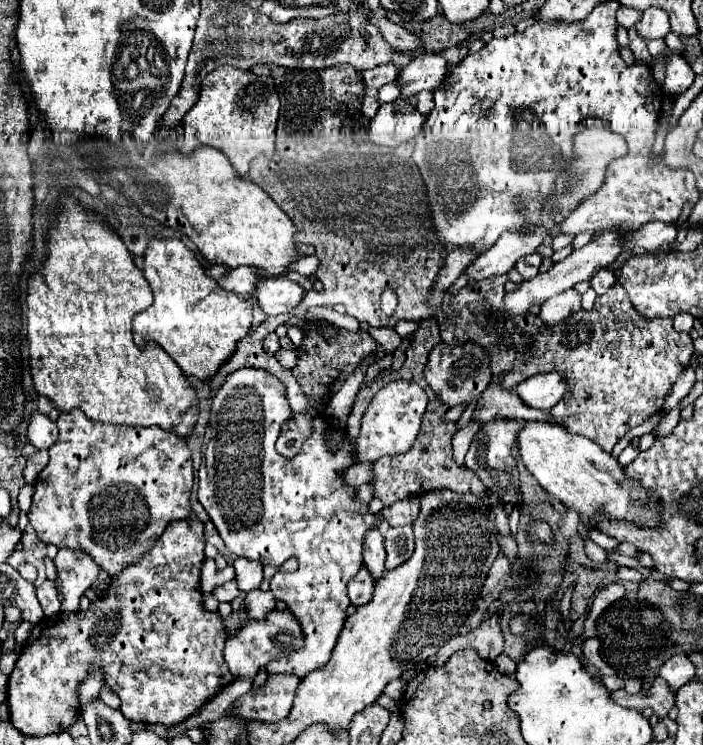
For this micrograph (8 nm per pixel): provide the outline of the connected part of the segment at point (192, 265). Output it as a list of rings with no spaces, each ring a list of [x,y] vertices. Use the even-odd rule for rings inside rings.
[[[152,239],[146,255],[144,255],[144,277],[152,287],[154,303],[146,311],[138,313],[134,317],[134,343],[144,349],[146,341],[156,343],[162,347],[176,363],[178,367],[188,375],[196,377],[200,381],[208,381],[220,365],[224,365],[232,353],[236,351],[236,345],[248,335],[252,327],[252,305],[246,299],[240,299],[234,293],[222,291],[222,287],[206,275],[202,265],[198,263],[194,251],[190,251],[182,241],[178,239]]]

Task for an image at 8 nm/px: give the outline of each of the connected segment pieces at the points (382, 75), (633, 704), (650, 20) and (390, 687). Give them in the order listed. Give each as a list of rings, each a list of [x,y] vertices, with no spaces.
[[[390,61],[390,63],[384,63],[380,67],[374,67],[366,73],[362,73],[362,79],[366,81],[366,87],[380,89],[386,83],[394,83],[398,79],[398,73],[400,73],[400,69]]]
[[[656,679],[654,685],[648,689],[648,691],[640,691],[636,695],[630,695],[626,693],[626,689],[620,689],[620,691],[614,691],[612,693],[614,701],[622,707],[628,707],[628,709],[638,709],[638,711],[644,711],[646,707],[650,707],[658,719],[662,721],[670,709],[676,705],[676,697],[674,693],[668,689],[666,681],[664,679]]]
[[[650,7],[644,11],[642,19],[636,23],[636,31],[648,41],[648,39],[664,39],[670,31],[668,13],[660,7]]]
[[[394,679],[384,688],[383,693],[396,701],[401,701],[405,689],[405,683],[400,679]]]

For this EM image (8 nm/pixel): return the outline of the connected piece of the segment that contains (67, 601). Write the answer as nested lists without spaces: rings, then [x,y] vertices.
[[[60,549],[56,559],[58,569],[58,587],[62,593],[62,611],[78,611],[82,593],[92,587],[98,577],[98,565],[86,557],[86,553]]]

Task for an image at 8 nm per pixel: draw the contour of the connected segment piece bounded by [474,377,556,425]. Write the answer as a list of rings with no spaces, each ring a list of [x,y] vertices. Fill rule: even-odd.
[[[500,377],[492,379],[490,385],[484,389],[482,397],[478,399],[474,417],[484,425],[486,421],[492,421],[494,417],[506,417],[514,421],[548,421],[556,423],[556,419],[550,413],[542,413],[536,409],[530,409],[524,405],[524,401],[514,395],[508,389],[500,387]]]

